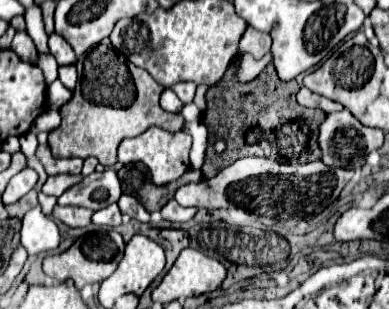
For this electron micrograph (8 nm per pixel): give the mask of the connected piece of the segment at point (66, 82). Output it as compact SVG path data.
M66 65L66 67L60 67L58 69L58 79L62 81L62 85L66 89L74 89L76 87L76 67L74 65Z

